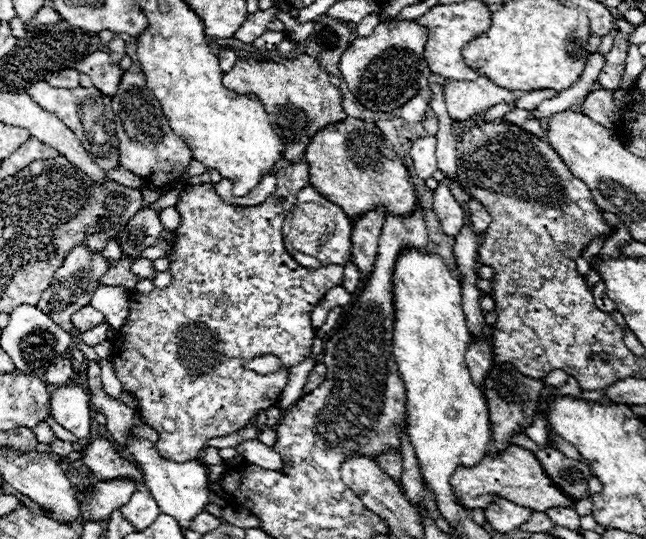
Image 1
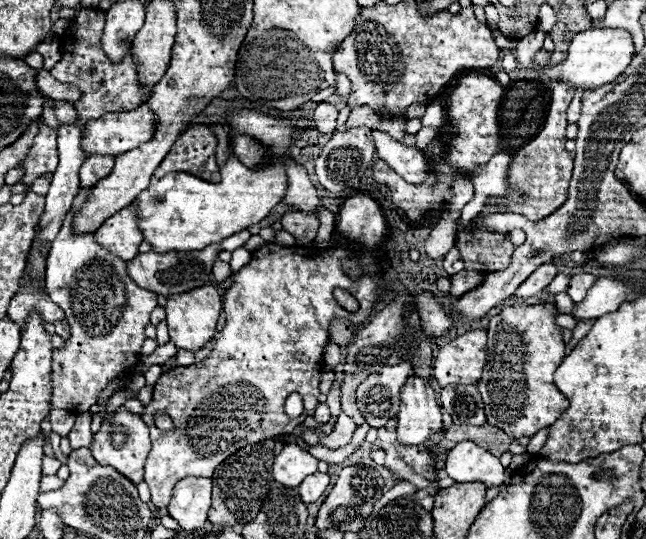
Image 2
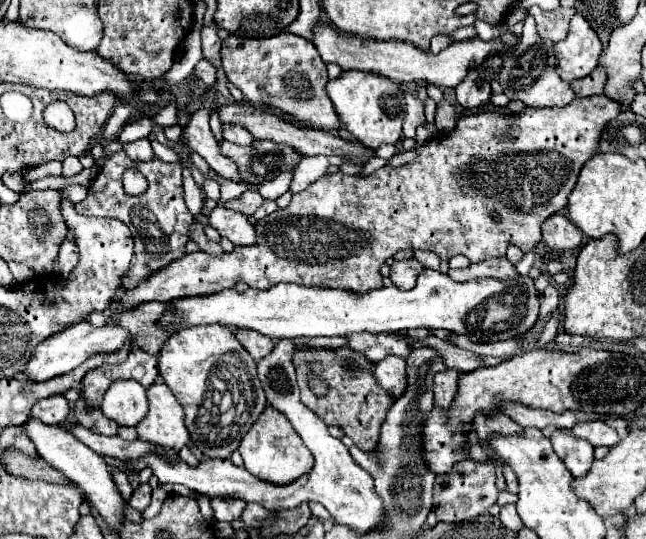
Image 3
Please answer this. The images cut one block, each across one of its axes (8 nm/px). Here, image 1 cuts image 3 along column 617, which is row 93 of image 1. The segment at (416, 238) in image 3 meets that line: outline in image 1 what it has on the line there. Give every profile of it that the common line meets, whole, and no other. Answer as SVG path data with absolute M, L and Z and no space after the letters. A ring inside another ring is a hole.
M94 52L94 54L86 56L76 66L76 70L88 74L92 78L92 84L108 98L114 98L114 94L120 86L122 74L126 72L122 66L112 64L110 54L106 54L106 52Z

